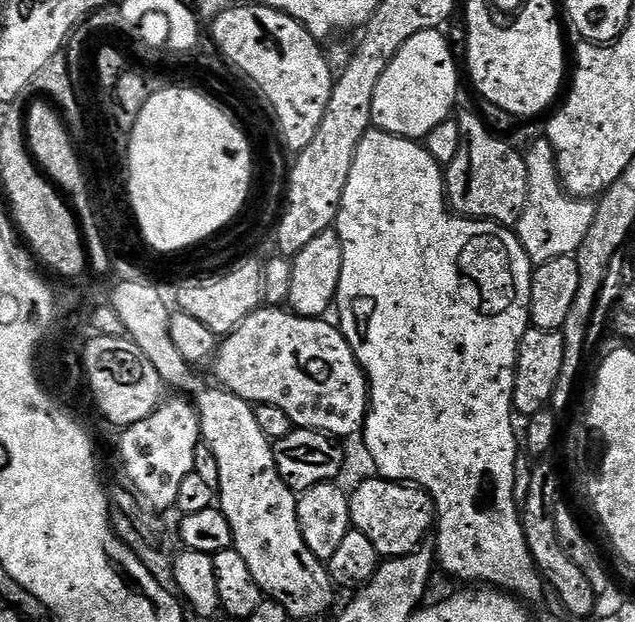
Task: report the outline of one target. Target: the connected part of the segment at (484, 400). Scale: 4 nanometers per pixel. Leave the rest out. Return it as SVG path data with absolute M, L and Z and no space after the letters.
M377 129L367 131L366 136L360 141L358 152L352 161L352 173L348 173L348 185L344 185L344 197L338 210L336 230L340 237L340 245L342 246L342 268L340 269L340 285L338 286L338 297L336 300L336 312L338 311L336 323L343 337L348 341L348 345L352 349L356 361L362 366L362 372L366 375L366 382L370 384L370 410L366 412L364 436L366 435L366 451L370 454L370 459L374 462L375 469L378 470L375 472L377 472L381 478L388 479L392 483L408 483L420 487L433 497L436 508L436 536L438 535L436 563L441 570L445 571L449 576L453 576L455 580L461 581L461 579L467 579L467 581L470 582L467 584L470 585L489 585L491 588L513 593L523 601L540 598L542 591L544 592L544 580L542 574L538 572L537 567L535 567L534 558L528 549L528 541L524 537L524 529L522 528L520 508L516 505L516 499L513 497L513 483L520 475L519 468L516 467L516 455L520 448L520 439L518 435L517 437L514 436L514 419L516 420L516 412L514 410L514 378L516 377L516 369L518 368L518 346L524 337L524 333L532 325L530 322L530 294L532 293L534 267L530 262L528 253L524 249L524 245L518 240L517 234L515 234L511 228L503 227L500 223L492 223L489 219L471 219L451 210L448 206L443 164L435 161L434 158L426 152L425 146L423 146L421 142L405 139L399 135L393 135L387 131L379 131Z

